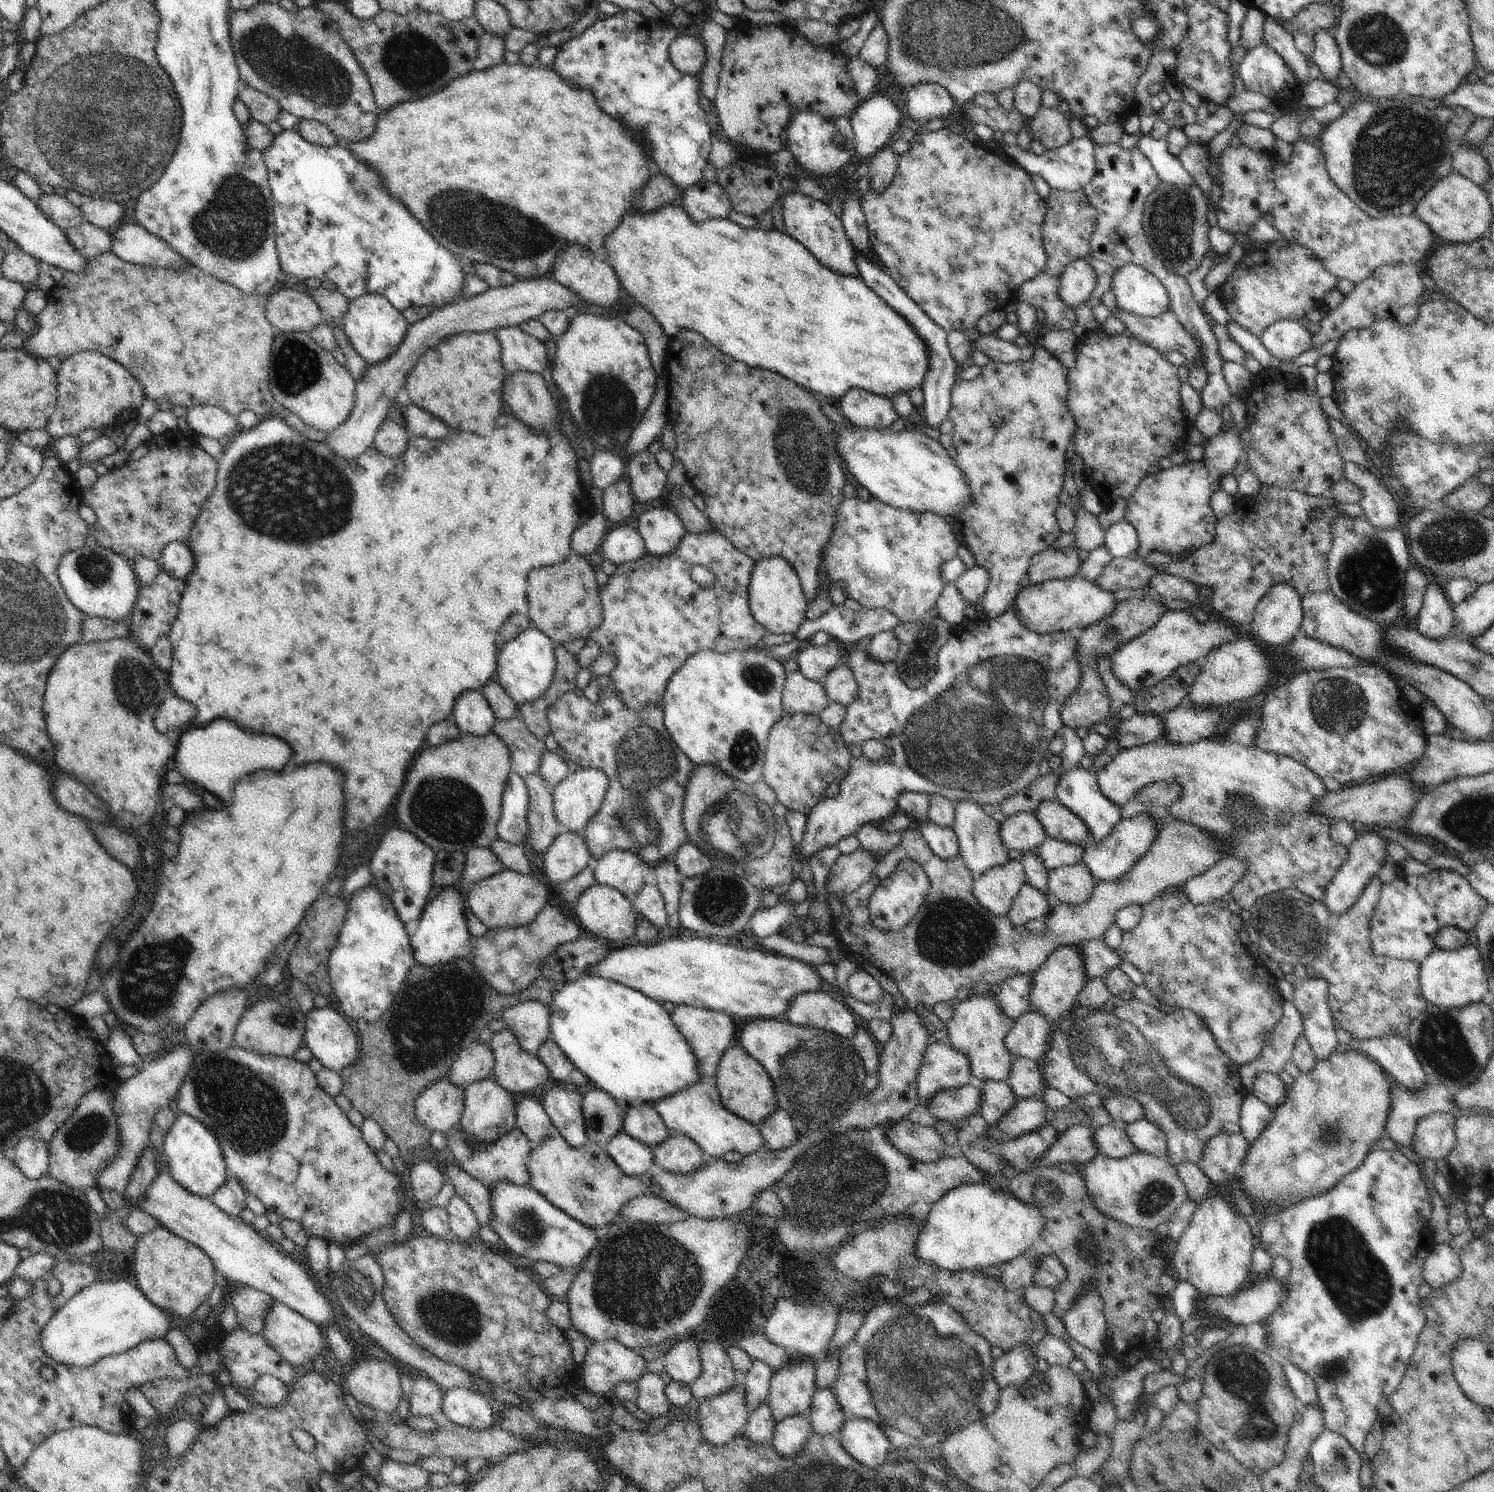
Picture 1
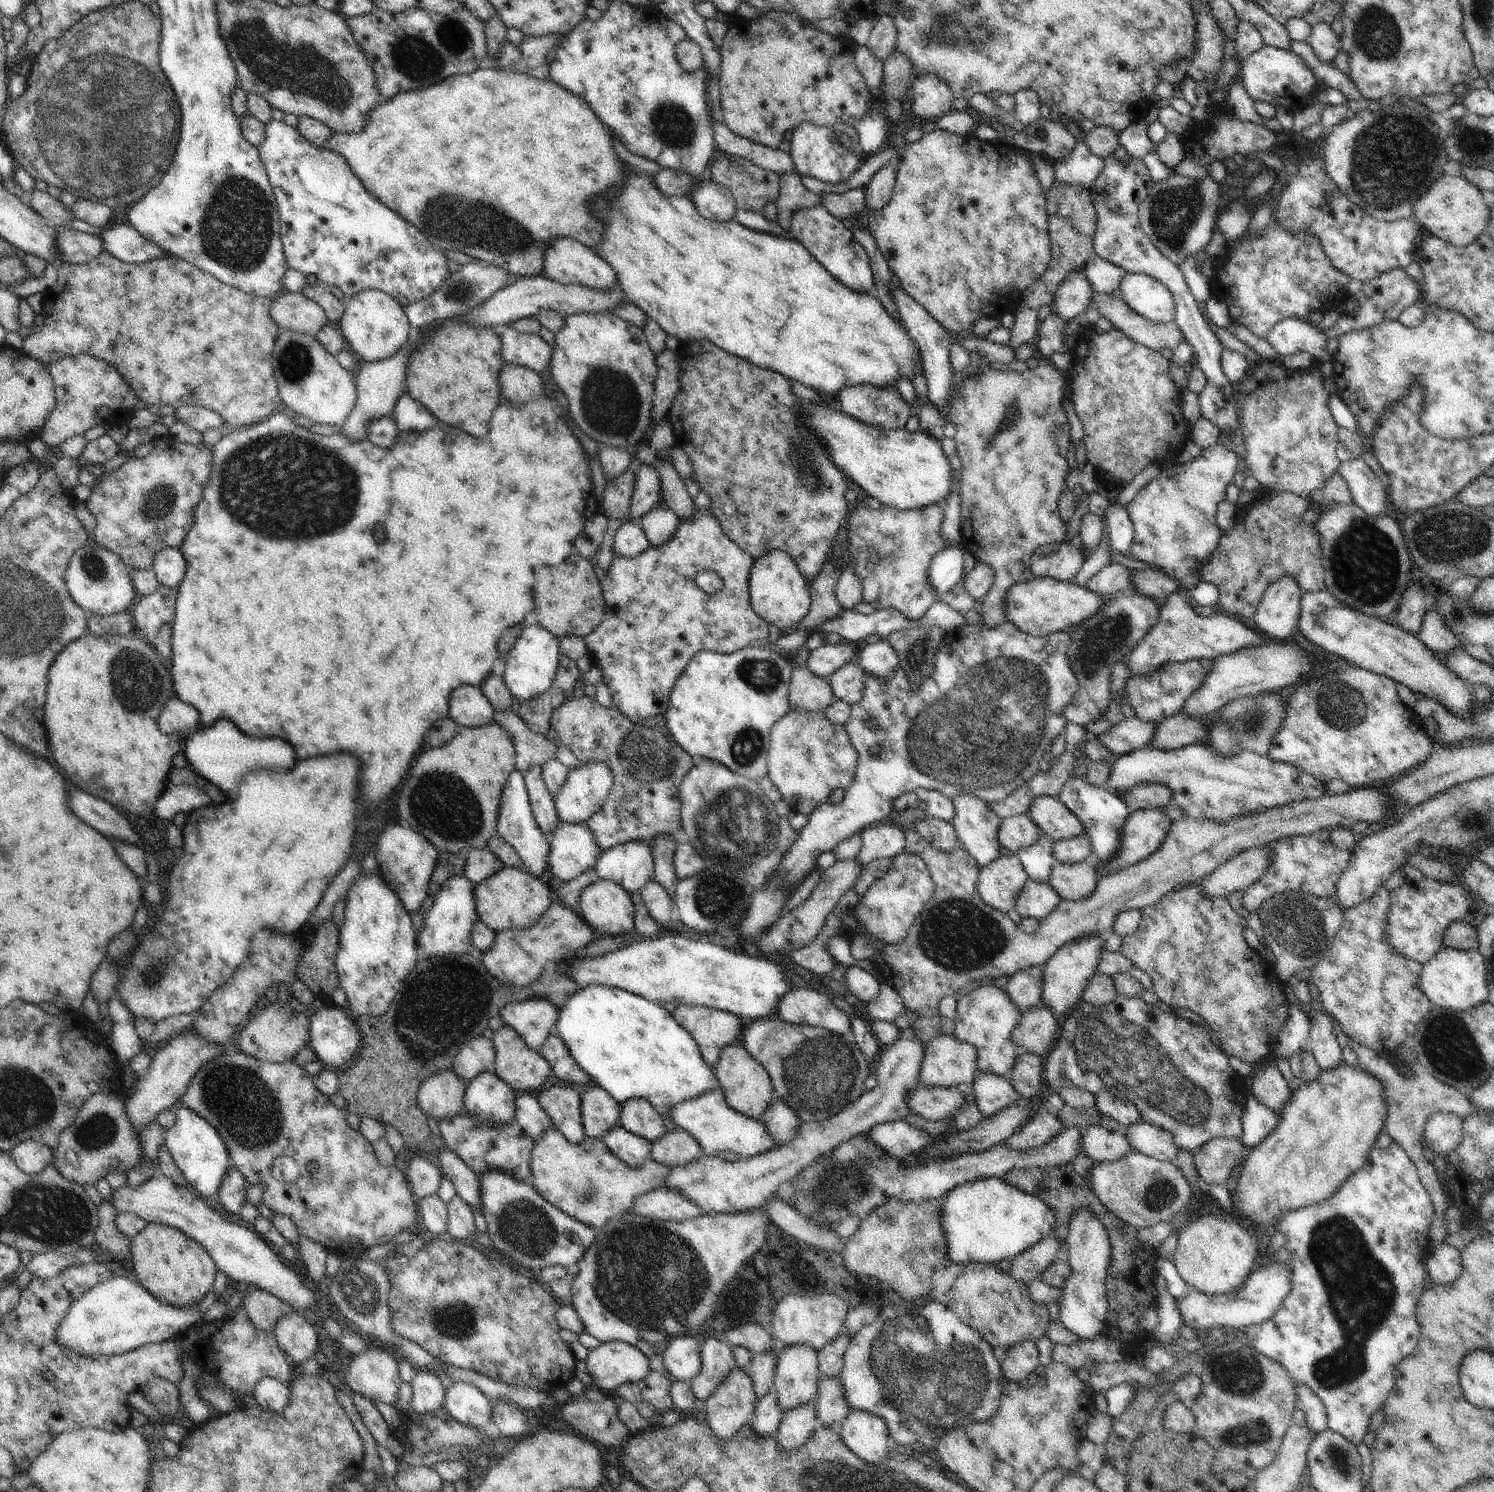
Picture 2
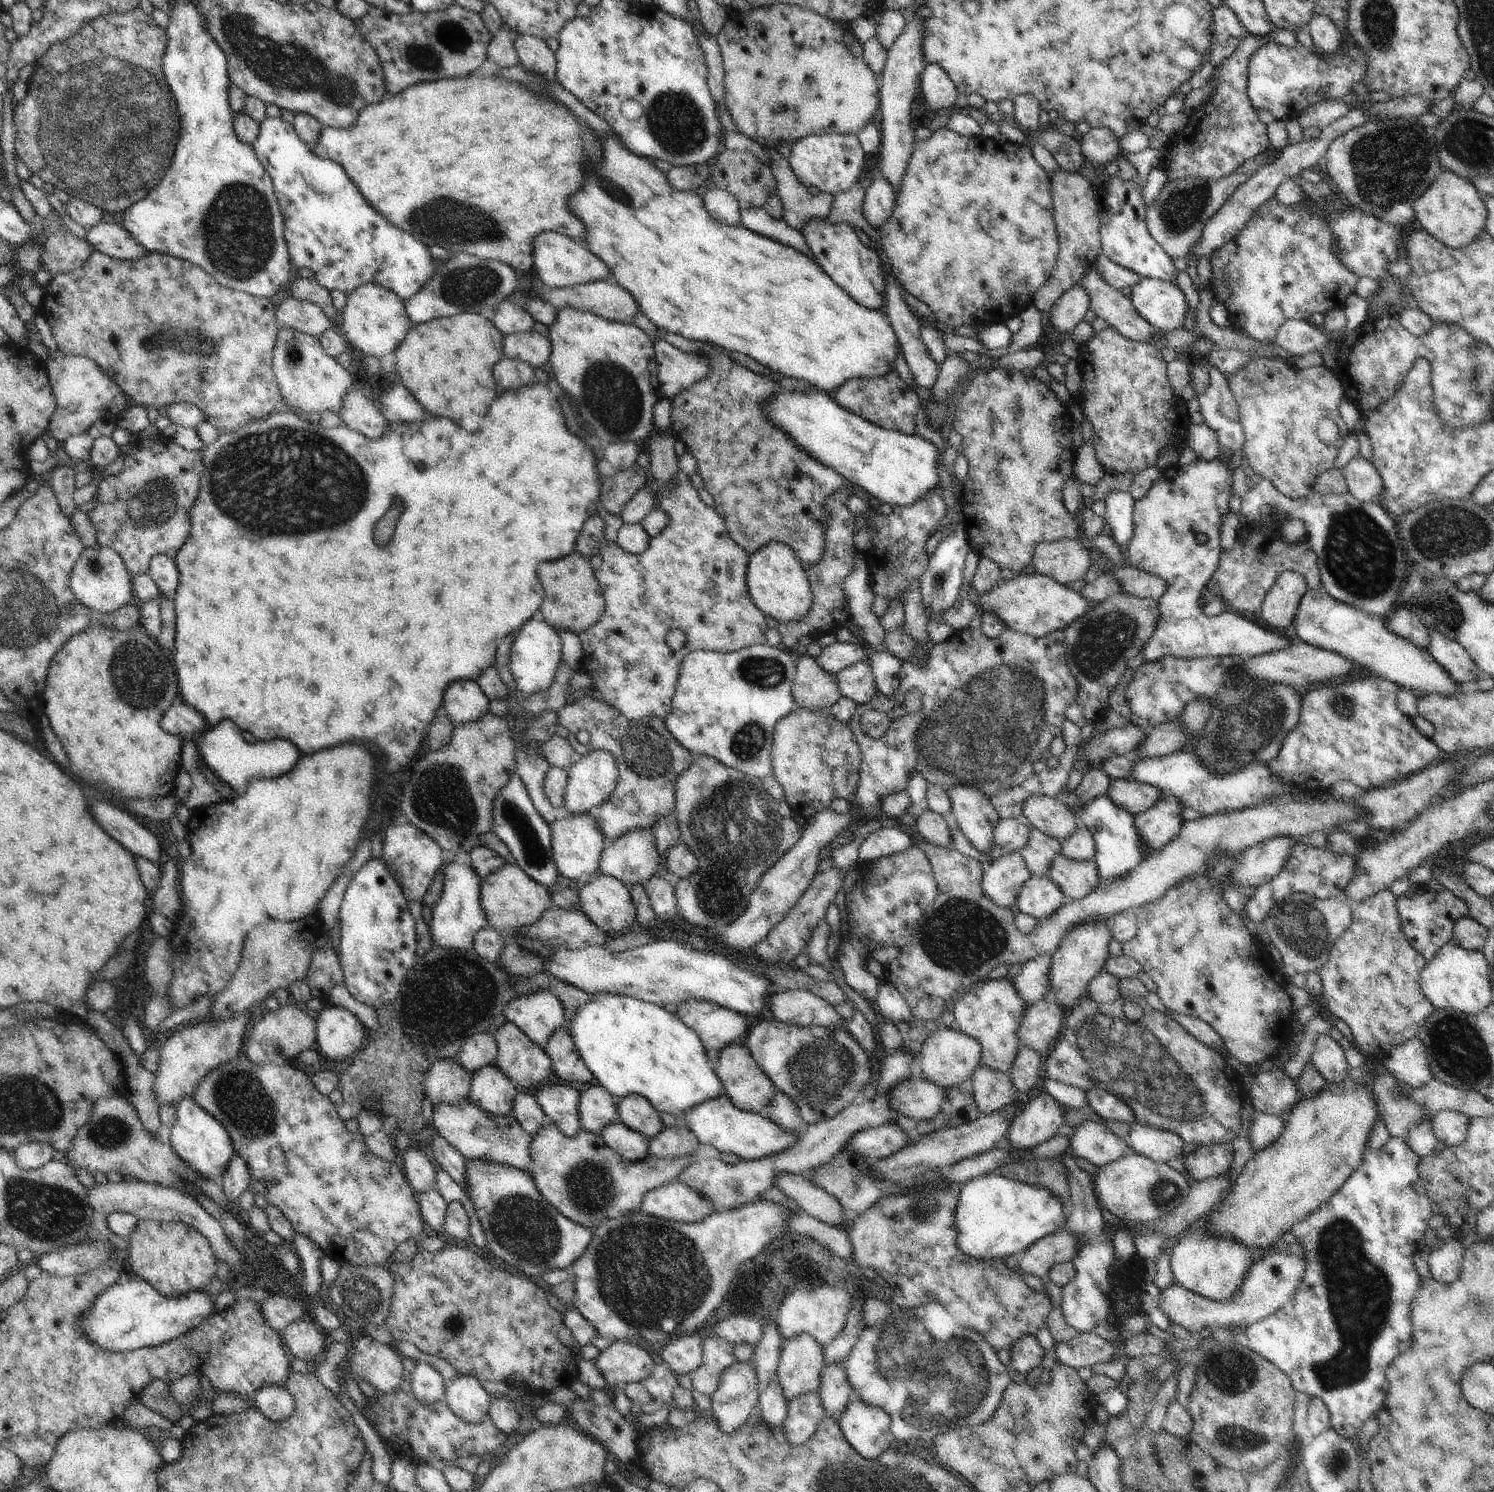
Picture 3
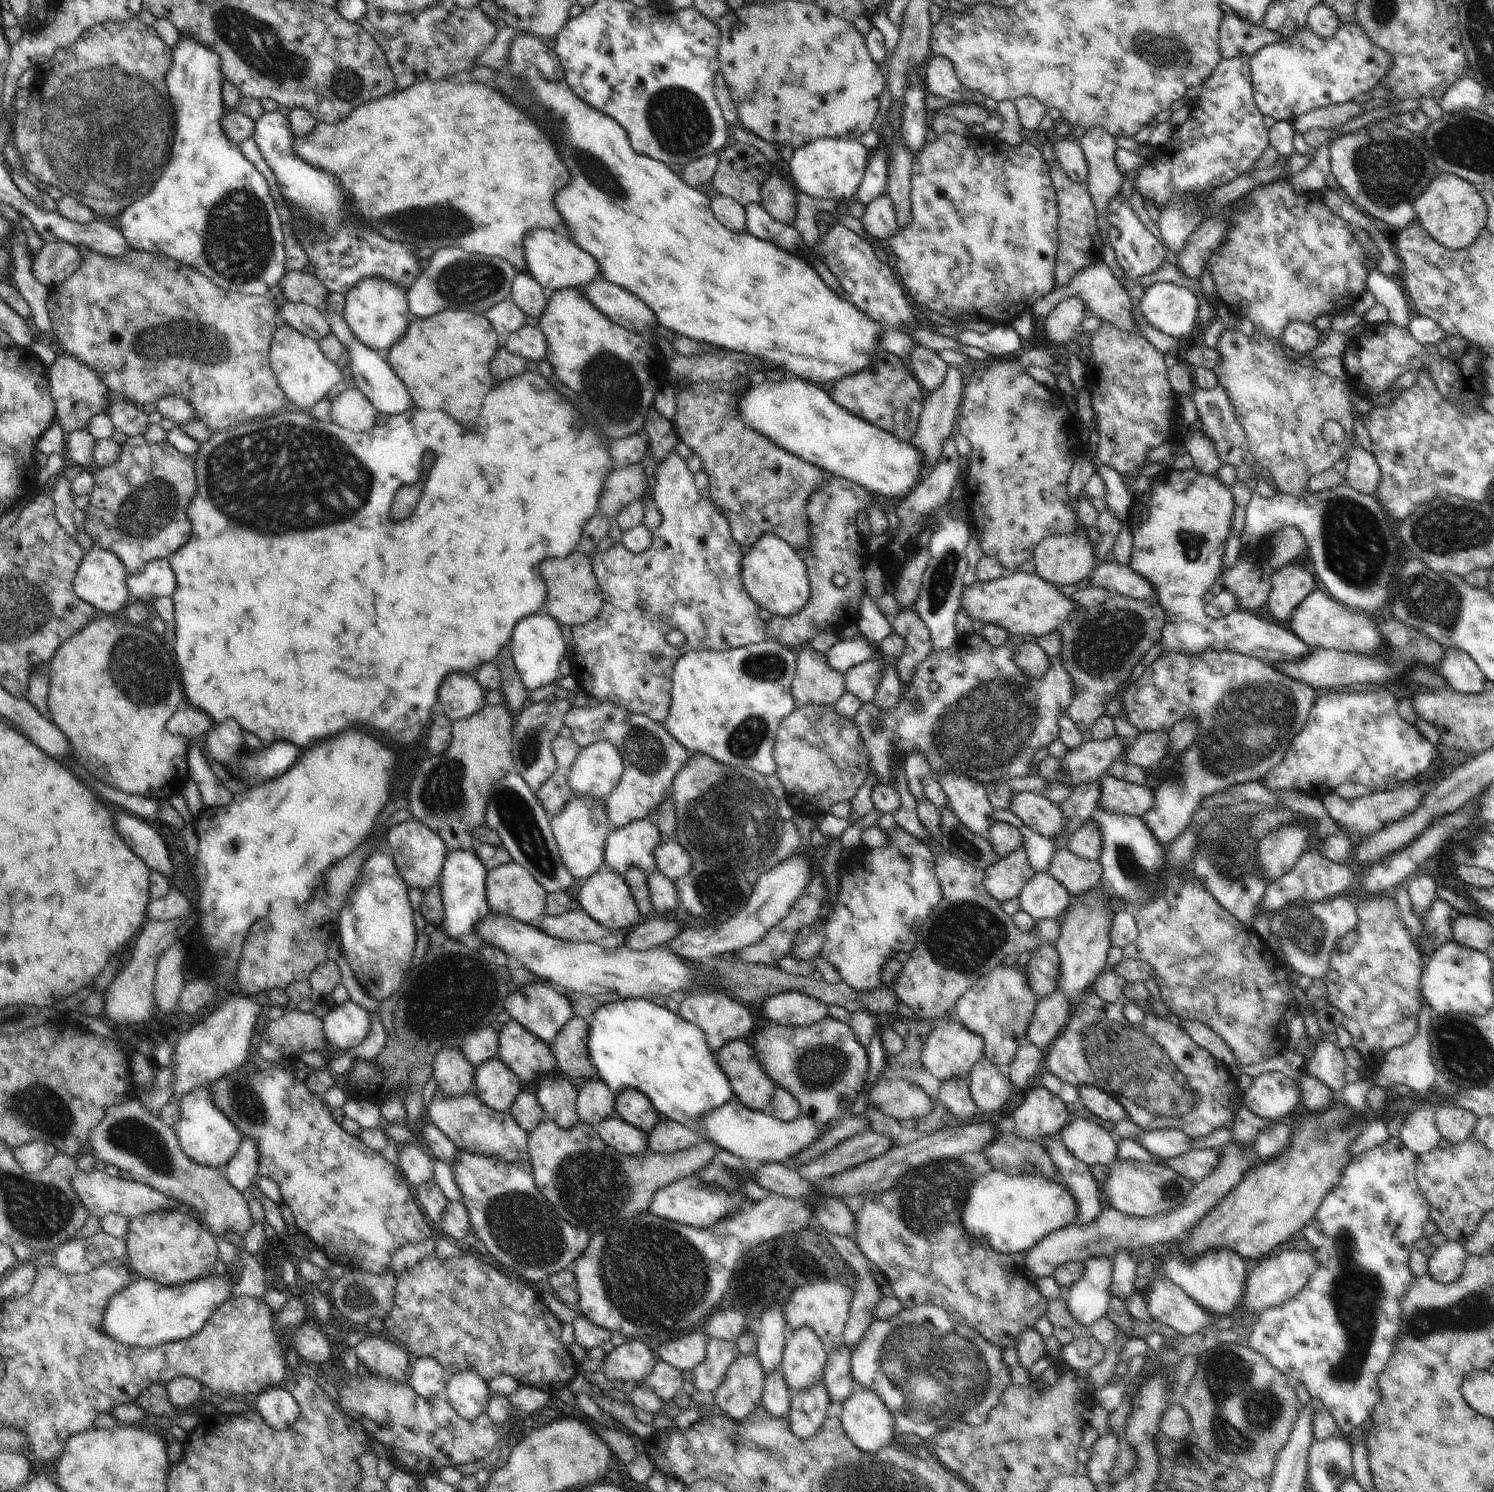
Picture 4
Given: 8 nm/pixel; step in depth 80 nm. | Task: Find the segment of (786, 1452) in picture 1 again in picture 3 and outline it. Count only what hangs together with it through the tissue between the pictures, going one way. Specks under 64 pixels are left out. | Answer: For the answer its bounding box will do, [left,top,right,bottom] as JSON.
[782,1390,824,1446]

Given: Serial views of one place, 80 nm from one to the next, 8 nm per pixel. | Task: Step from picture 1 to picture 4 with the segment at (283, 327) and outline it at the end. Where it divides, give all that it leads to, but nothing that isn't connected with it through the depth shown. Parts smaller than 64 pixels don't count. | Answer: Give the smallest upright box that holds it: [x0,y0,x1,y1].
[277,303,331,342]

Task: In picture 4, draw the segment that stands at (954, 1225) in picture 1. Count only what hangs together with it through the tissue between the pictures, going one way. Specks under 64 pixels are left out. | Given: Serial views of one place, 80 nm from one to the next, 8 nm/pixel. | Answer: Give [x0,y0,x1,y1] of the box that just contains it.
[961,1168,1079,1255]

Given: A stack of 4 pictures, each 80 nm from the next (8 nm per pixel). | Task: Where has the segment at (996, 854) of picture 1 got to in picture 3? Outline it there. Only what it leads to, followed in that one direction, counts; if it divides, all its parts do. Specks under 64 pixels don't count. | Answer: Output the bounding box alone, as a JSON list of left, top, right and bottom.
[947,785,1001,852]

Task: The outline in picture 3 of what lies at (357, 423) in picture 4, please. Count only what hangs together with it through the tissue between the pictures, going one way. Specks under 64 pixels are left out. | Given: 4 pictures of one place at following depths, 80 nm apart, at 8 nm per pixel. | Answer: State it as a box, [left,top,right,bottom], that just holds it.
[338,385,390,440]

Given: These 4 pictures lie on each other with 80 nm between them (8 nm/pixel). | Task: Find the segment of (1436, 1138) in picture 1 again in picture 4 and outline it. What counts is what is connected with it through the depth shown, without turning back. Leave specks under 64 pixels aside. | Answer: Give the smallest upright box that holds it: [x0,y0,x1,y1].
[1435,1106,1478,1145]

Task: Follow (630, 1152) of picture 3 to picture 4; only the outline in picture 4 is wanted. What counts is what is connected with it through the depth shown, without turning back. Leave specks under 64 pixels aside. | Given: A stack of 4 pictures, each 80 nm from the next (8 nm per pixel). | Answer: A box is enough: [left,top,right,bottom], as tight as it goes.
[595,1115,649,1155]

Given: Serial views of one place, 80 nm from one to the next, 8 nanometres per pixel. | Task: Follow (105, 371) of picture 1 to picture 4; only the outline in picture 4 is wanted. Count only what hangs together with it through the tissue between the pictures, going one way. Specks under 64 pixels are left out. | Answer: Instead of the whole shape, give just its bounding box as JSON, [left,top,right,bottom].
[48,353,112,434]

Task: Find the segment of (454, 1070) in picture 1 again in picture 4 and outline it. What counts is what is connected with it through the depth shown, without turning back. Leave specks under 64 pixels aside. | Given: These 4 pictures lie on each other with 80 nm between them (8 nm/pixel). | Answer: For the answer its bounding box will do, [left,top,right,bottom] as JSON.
[461,1027,499,1068]

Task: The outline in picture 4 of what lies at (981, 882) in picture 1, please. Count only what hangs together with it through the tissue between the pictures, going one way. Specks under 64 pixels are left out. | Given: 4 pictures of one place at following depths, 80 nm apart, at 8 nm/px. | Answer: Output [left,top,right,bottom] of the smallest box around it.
[985,844,1035,905]

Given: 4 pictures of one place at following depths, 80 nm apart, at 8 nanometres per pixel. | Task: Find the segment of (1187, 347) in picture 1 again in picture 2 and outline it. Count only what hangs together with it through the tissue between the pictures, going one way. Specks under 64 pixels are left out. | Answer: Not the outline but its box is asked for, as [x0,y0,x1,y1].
[1090,288,1185,351]

